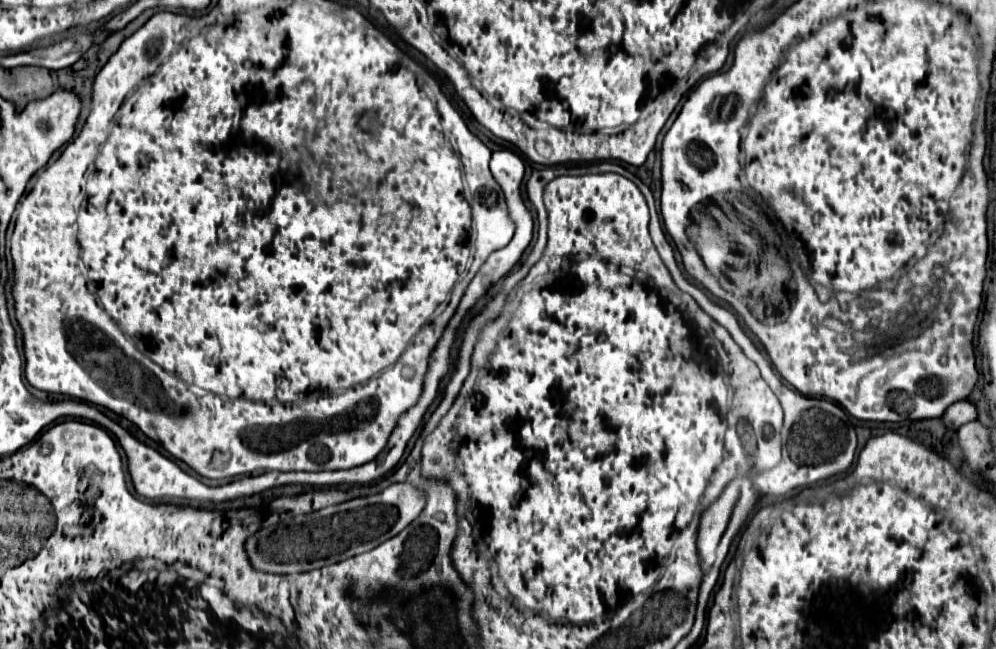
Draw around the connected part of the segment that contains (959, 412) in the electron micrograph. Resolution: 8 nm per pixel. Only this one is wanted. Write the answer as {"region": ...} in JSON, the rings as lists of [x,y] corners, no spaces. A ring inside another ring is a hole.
{"region":[[[960,400],[960,402],[952,404],[952,406],[946,410],[946,414],[944,414],[942,418],[944,418],[946,426],[958,430],[962,424],[976,420],[976,418],[978,418],[978,410],[976,410],[976,406],[974,406],[972,402]]]}

